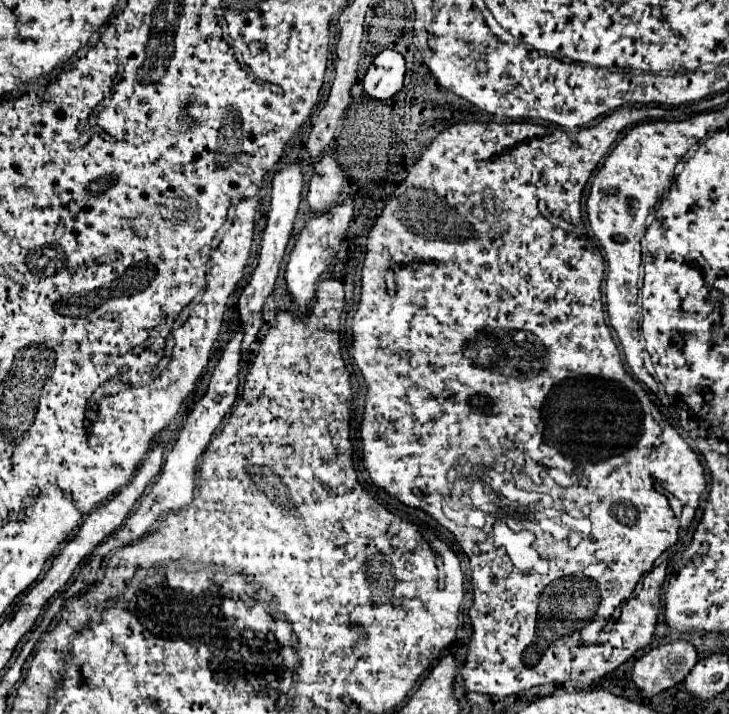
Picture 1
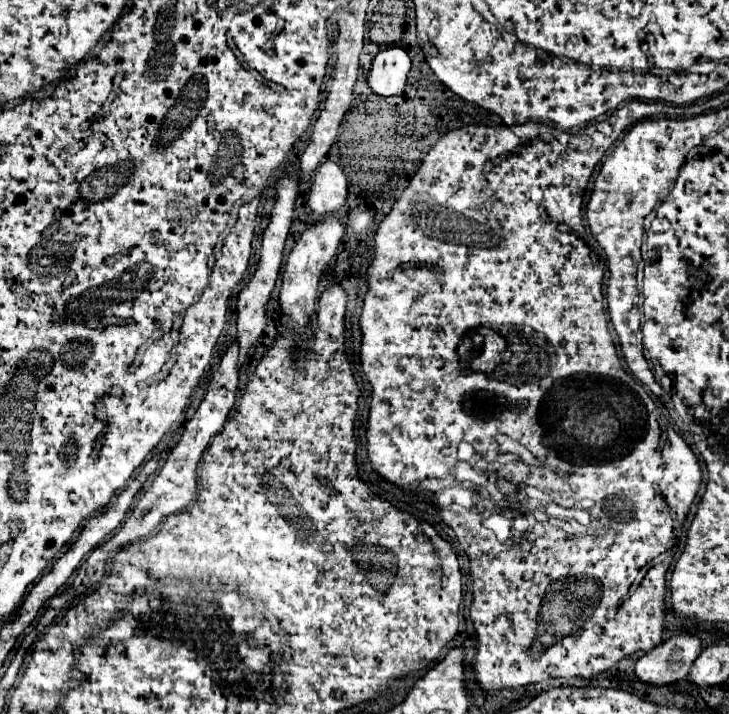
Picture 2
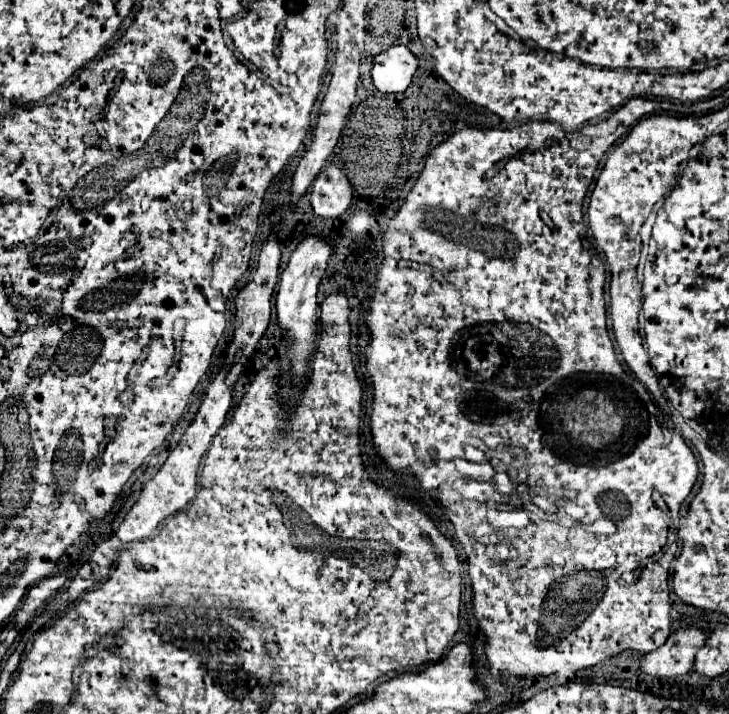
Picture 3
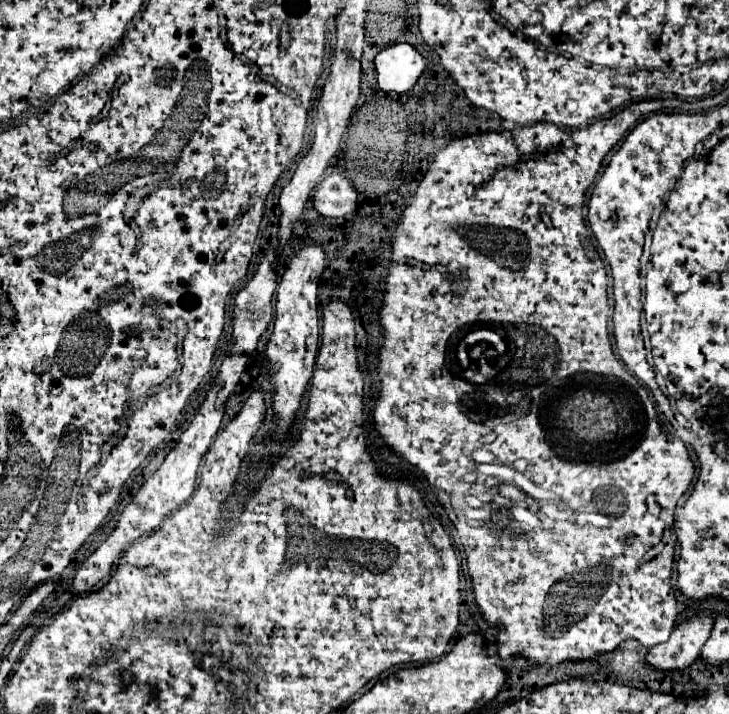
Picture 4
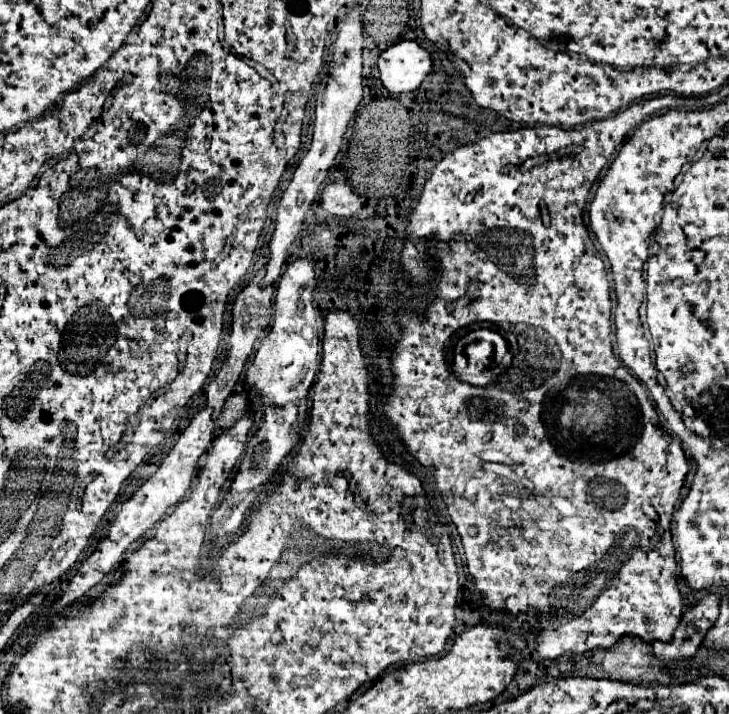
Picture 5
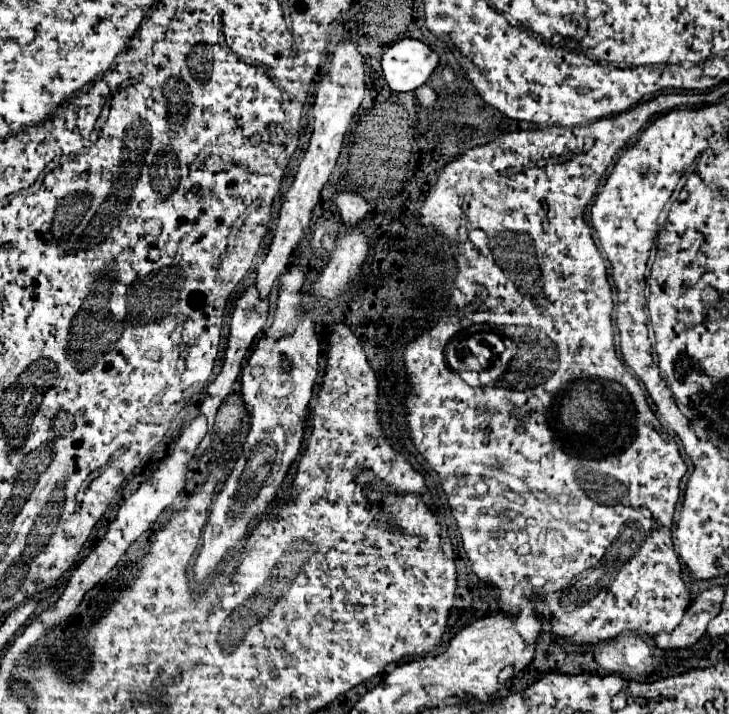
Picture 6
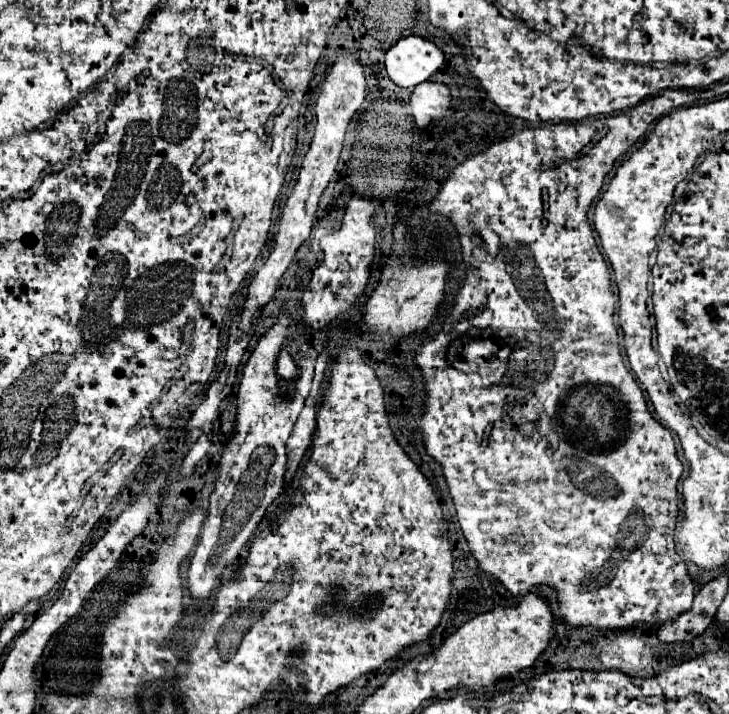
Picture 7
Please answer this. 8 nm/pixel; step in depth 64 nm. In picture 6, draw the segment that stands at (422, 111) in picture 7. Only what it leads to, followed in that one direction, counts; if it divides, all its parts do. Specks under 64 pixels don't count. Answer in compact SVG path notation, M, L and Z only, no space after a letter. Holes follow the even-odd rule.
M420 86L420 88L416 90L416 100L418 100L418 106L430 108L430 106L434 106L434 102L436 102L436 92L434 92L432 88L428 88L428 86Z

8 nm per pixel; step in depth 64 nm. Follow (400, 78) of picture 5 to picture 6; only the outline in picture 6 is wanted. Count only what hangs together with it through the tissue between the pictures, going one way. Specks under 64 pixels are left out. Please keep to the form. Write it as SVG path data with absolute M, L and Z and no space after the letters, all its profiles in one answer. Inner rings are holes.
M404 38L392 44L380 60L384 80L394 92L410 92L420 88L438 66L438 54L424 42Z

